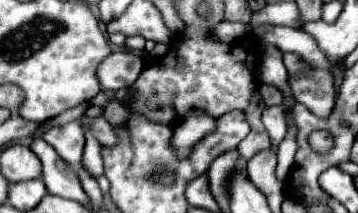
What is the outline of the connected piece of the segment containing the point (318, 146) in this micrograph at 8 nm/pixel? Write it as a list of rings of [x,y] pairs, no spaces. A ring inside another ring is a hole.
[[[313,132],[313,134],[309,136],[309,144],[311,144],[317,152],[325,152],[325,150],[329,150],[329,148],[333,146],[333,140],[331,140],[331,136],[329,136],[327,132]]]

